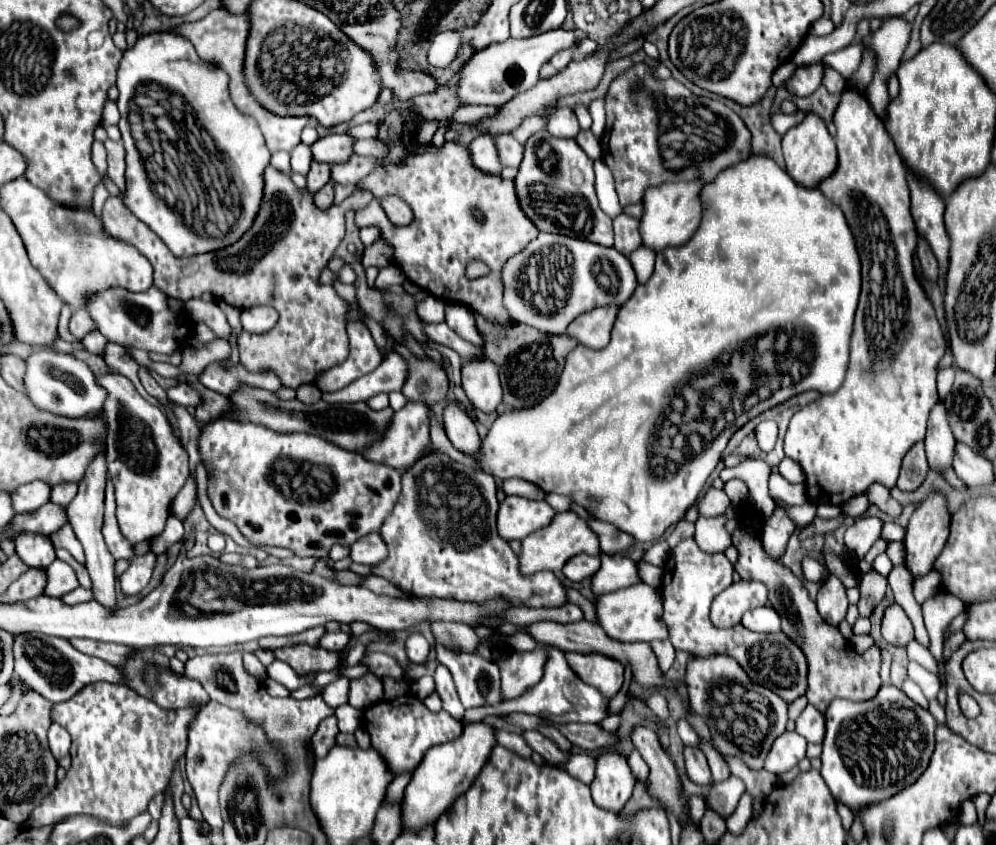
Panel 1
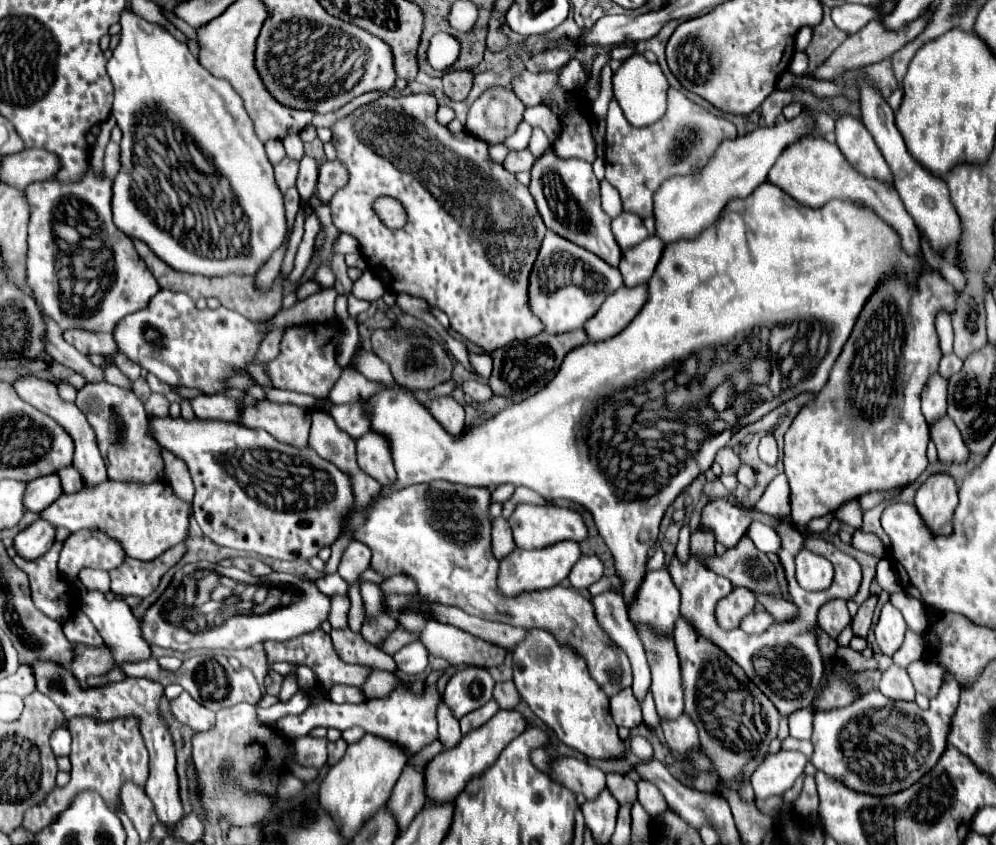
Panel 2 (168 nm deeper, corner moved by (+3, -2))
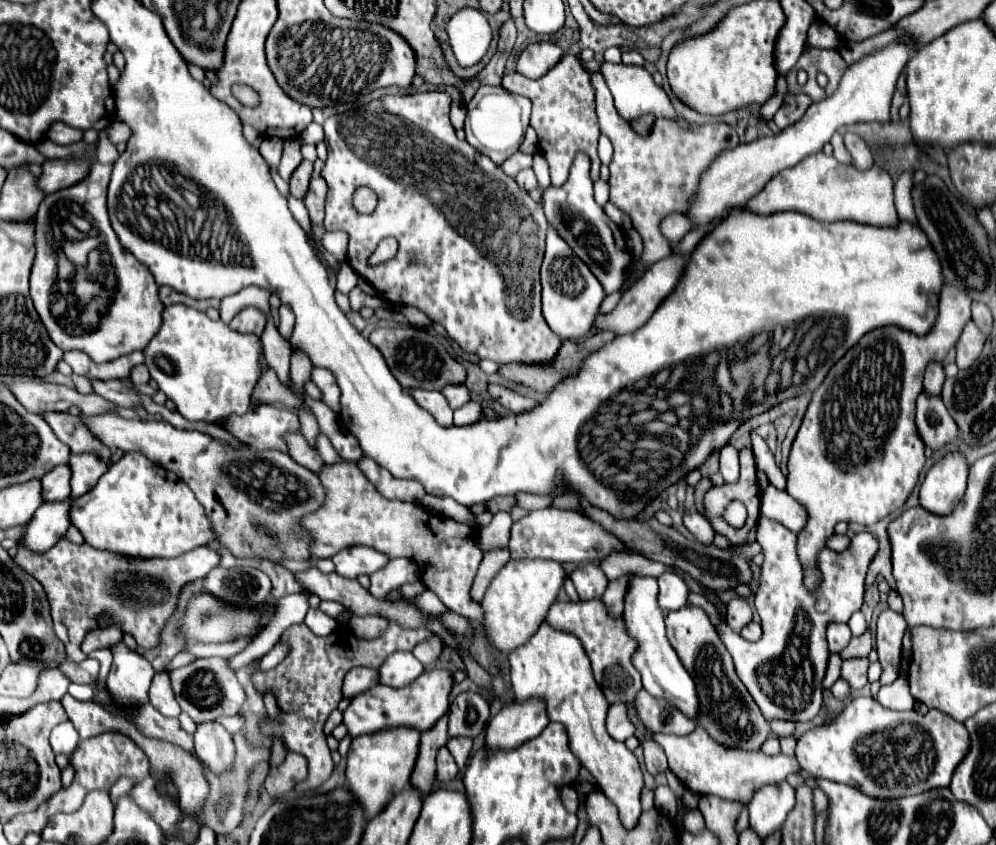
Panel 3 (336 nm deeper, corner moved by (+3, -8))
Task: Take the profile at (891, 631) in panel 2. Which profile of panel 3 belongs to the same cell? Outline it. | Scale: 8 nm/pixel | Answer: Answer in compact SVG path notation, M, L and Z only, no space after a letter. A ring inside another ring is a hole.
M889 608L879 614L875 648L879 662L883 666L883 674L880 677L881 684L891 684L899 676L901 638L903 638L905 628L907 628L907 622L901 614L897 614Z

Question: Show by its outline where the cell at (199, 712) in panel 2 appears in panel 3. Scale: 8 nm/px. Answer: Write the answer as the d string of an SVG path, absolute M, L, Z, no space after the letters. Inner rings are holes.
M215 720L197 724L193 740L195 752L215 774L231 768L235 746L231 734L221 724L217 724Z

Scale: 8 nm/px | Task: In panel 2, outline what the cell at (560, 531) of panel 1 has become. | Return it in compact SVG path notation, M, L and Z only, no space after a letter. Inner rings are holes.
M571 542L555 544L551 548L541 548L541 550L515 548L503 560L499 560L499 576L497 576L499 592L505 594L507 598L515 598L523 592L537 592L537 590L553 588L553 586L561 584L561 580L567 578L567 574L571 572L573 564L579 558L581 558L579 544L571 544Z

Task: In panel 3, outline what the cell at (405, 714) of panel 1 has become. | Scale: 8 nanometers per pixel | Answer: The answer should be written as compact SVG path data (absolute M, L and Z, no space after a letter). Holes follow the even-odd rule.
M425 670L415 682L395 690L391 686L373 686L371 690L365 690L363 694L355 696L349 708L345 710L343 724L347 726L347 734L351 738L361 734L373 734L383 728L413 728L417 732L427 732L443 714L449 710L449 692L451 692L451 672L447 670Z

